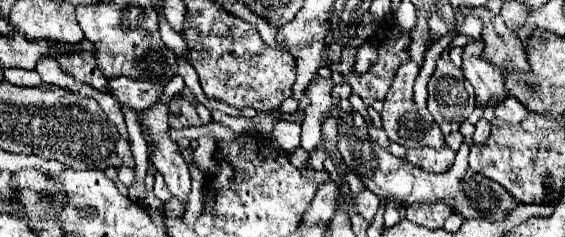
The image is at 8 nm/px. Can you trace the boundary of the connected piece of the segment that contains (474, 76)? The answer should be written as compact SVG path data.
M482 39L464 47L462 71L464 71L464 77L474 87L476 107L484 109L490 103L502 103L508 97L508 91L504 87L504 77L498 71L498 67L480 57L482 49L484 49Z

